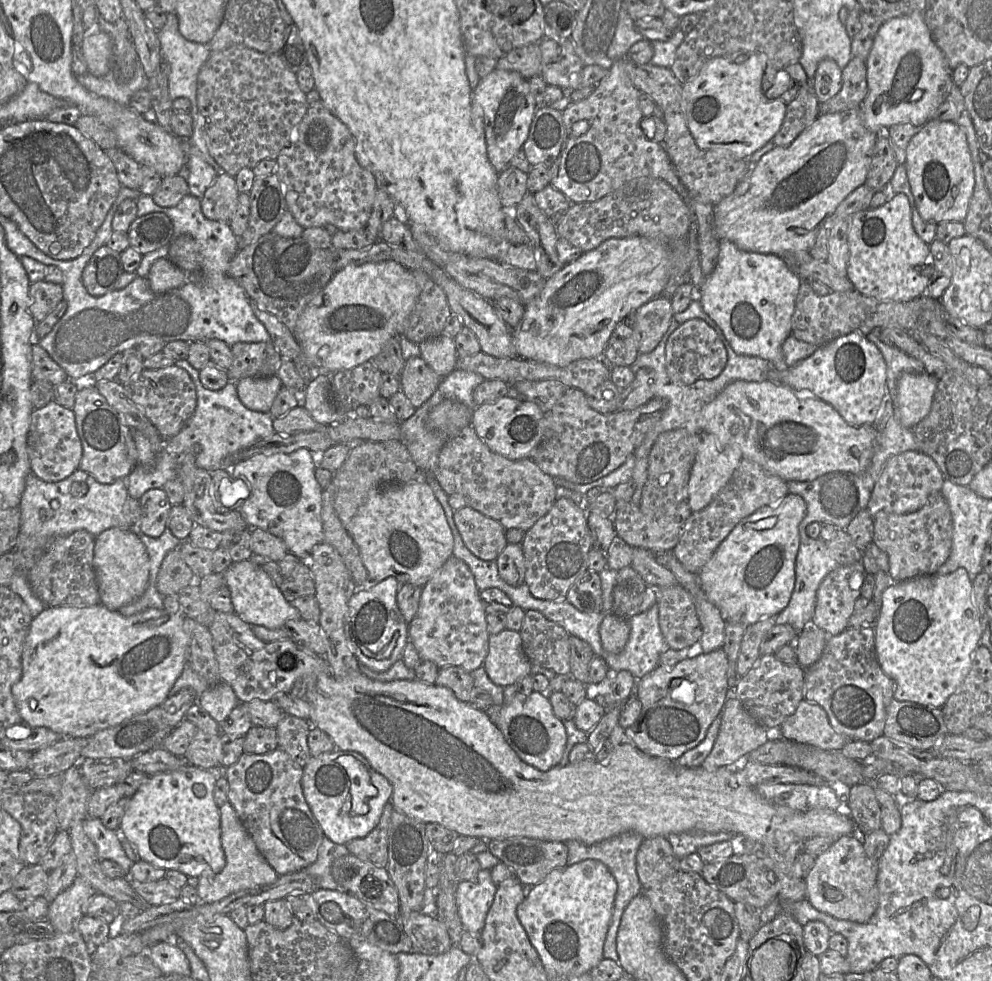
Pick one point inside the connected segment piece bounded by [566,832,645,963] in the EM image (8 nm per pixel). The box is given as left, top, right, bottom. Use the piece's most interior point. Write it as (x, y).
(618, 853)

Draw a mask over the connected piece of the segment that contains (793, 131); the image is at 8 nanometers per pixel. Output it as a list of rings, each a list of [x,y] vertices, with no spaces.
[[[809,82],[787,104],[783,123],[773,137],[774,145],[789,146],[803,131],[809,128],[819,116],[819,104],[811,82]]]

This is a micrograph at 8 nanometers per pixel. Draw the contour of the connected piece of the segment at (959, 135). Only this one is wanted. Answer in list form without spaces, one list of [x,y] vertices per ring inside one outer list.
[[[930,119],[919,128],[907,145],[904,165],[923,220],[936,224],[964,222],[974,192],[975,175],[966,134],[954,121]]]

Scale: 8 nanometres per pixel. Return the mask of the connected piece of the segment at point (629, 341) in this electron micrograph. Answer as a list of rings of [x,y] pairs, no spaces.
[[[620,322],[613,330],[601,358],[605,358],[610,366],[629,367],[638,353],[633,329]]]

